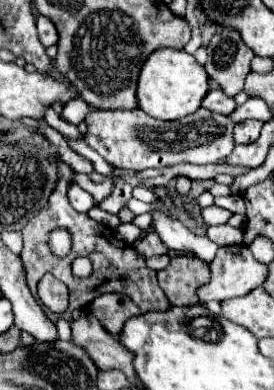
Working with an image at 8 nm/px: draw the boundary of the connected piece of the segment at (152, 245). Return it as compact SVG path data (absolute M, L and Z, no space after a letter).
M148 233L144 239L138 239L136 243L132 243L132 249L136 249L136 253L140 253L140 257L144 257L144 259L168 253L168 249L164 247L164 243L160 241L160 237L156 233Z

